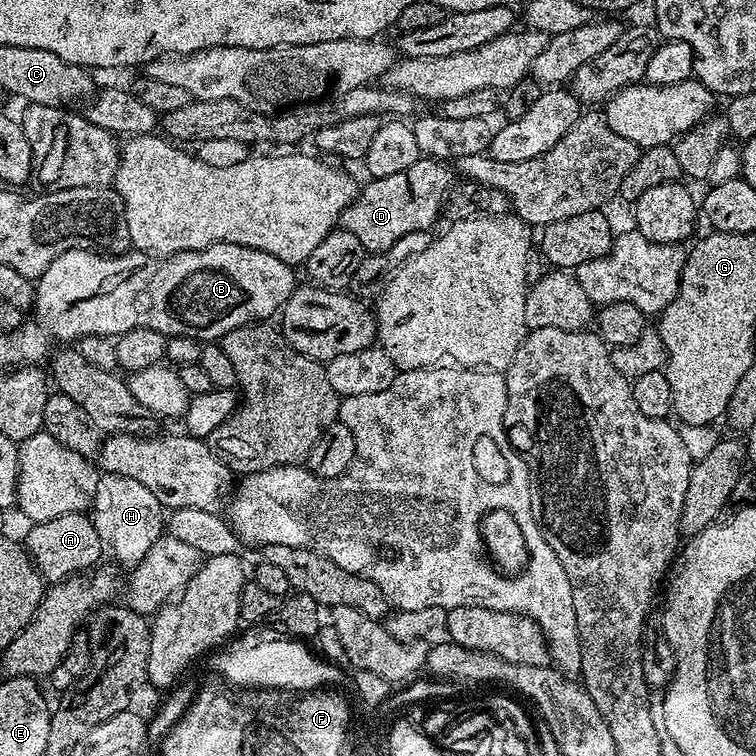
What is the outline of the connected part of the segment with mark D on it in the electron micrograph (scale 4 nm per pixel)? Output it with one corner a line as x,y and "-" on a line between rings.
422,158
414,162
410,170
402,170
402,174
372,178
367,182
365,188
363,185
357,191
350,206
342,210
339,227
354,234
354,238
362,242
365,253
371,254
390,250
398,238
414,234
414,230
429,231
433,227
431,224
441,219
444,199
454,183
454,172
447,163

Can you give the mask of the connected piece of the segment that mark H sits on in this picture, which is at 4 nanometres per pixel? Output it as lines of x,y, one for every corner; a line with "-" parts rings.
109,472
101,473
93,509
92,524
100,540
126,566
141,561
150,546
163,535
166,524
164,509
154,494
134,478

